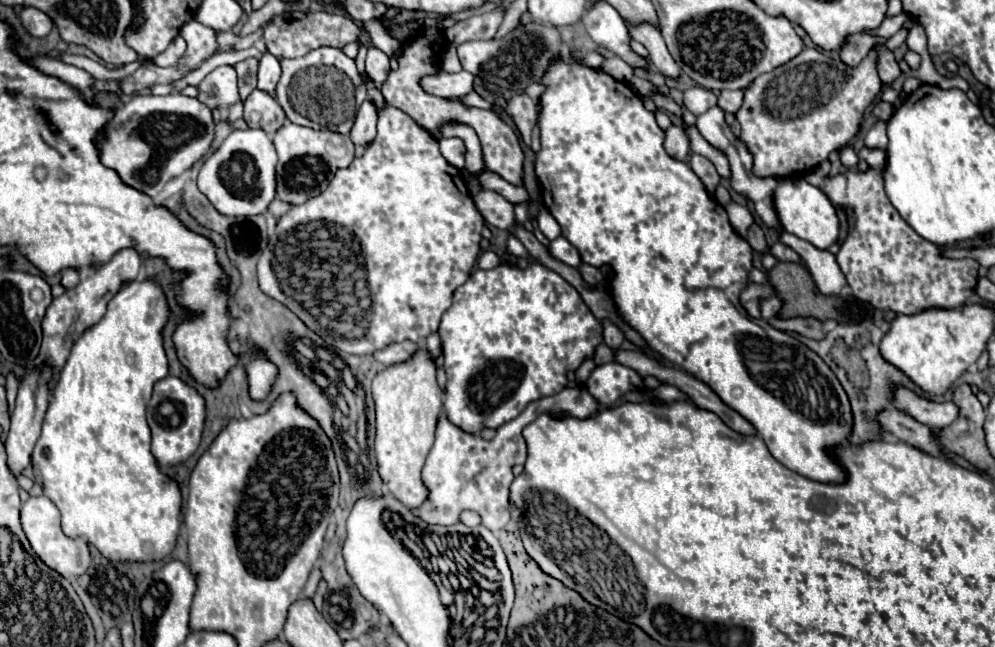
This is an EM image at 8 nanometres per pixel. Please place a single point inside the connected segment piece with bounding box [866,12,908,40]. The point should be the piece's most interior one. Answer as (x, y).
(890, 26)

